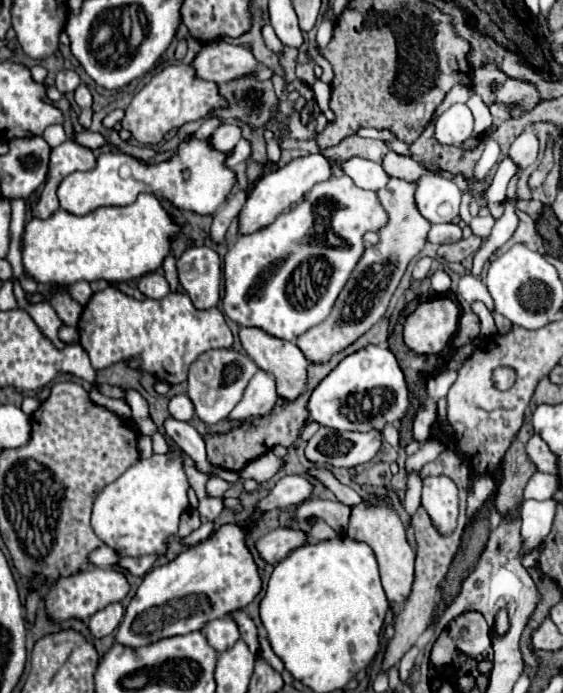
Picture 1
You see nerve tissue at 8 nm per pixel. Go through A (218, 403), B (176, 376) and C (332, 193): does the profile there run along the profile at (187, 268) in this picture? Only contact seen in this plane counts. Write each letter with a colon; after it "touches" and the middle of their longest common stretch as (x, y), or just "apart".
A: apart
B: touches (196, 307)
C: touches (221, 270)

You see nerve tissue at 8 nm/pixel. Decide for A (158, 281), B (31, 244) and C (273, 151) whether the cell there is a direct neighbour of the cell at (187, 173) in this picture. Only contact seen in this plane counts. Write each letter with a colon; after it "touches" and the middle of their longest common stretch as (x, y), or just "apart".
A: apart
B: touches (110, 205)
C: apart

